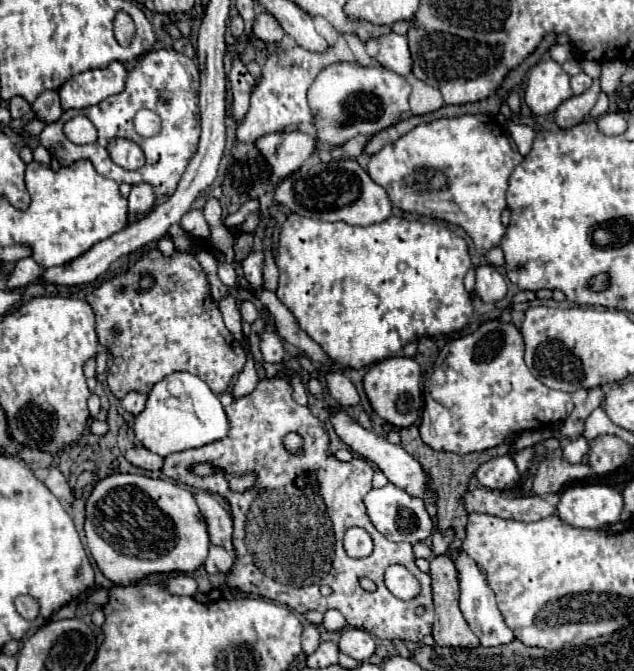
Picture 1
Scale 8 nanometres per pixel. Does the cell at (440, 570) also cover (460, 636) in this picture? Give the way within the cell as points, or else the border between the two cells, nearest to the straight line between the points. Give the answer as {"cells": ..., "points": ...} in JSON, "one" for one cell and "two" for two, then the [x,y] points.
{"cells":"one","points":[[449,633]]}

